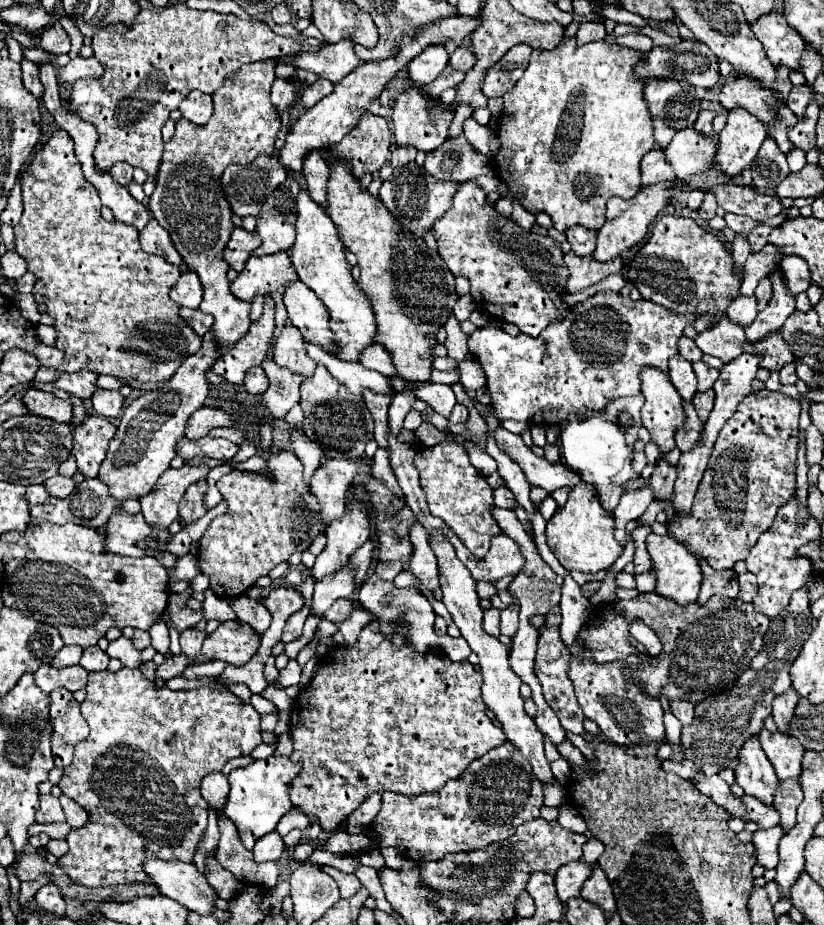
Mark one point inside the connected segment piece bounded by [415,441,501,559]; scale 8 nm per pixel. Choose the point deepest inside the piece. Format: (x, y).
(455, 490)

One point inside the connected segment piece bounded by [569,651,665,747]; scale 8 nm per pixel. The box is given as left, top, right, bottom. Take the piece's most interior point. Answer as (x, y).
(626, 715)

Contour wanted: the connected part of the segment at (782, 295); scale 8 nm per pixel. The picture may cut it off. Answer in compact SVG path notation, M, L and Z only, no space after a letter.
M781 271L771 273L769 279L773 283L773 297L767 303L767 307L759 313L759 317L755 319L755 323L751 323L749 327L745 327L745 335L747 335L749 343L757 343L763 337L767 337L769 333L777 333L783 327L785 319L795 309L795 299L785 291Z

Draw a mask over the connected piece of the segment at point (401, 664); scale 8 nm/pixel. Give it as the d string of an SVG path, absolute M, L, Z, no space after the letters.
M373 623L365 625L355 645L351 645L351 647L341 645L337 649L327 651L319 659L319 669L317 669L315 679L307 685L307 689L303 689L299 693L299 697L295 699L295 705L291 709L291 739L293 739L291 761L303 763L303 769L299 771L299 775L289 785L289 795L291 795L293 807L297 807L305 815L317 817L323 829L335 829L373 793L381 795L383 791L395 791L395 793L413 797L413 795L421 795L421 793L439 791L449 779L459 777L469 767L471 761L483 757L487 751L491 751L491 749L495 749L495 747L499 747L499 745L503 745L507 741L503 729L495 727L491 723L491 719L485 715L485 705L483 705L483 699L479 697L479 685L481 683L483 683L483 679L479 677L479 673L473 669L473 665L467 659L455 663L455 661L451 661L447 655L443 655L439 651L415 653L413 649L393 647L379 633L379 629L375 629Z

